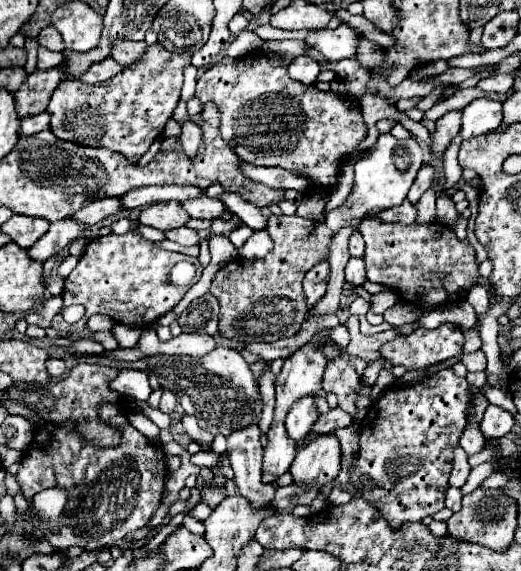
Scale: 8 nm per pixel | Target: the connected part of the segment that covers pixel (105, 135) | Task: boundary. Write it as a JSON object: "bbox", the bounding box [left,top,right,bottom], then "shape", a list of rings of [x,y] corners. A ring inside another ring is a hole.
{"bbox":[47,44,191,164],"shape":[[[161,44],[147,48],[137,68],[125,68],[103,84],[87,86],[81,80],[65,78],[55,88],[47,114],[51,116],[51,132],[67,142],[95,148],[109,148],[123,154],[131,164],[149,150],[151,142],[163,134],[165,122],[173,116],[183,86],[183,68],[191,62],[191,54],[167,52]]]}

